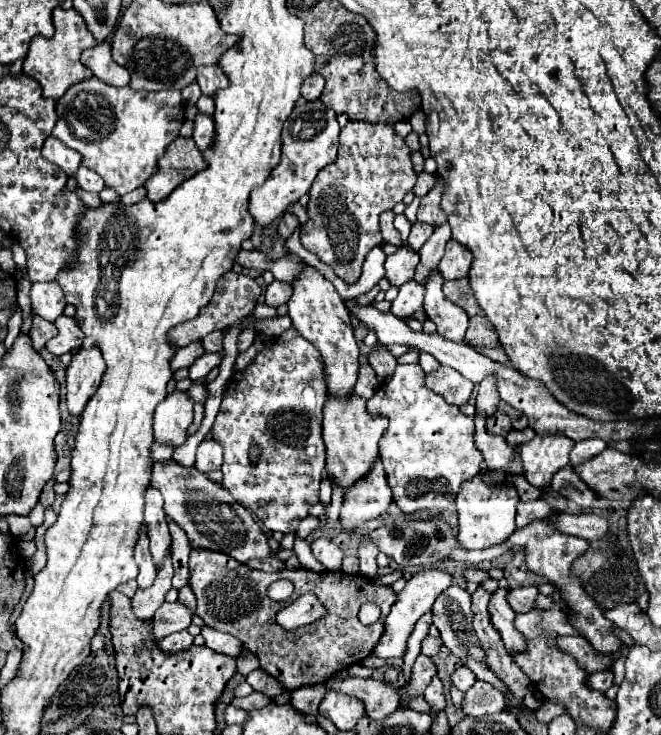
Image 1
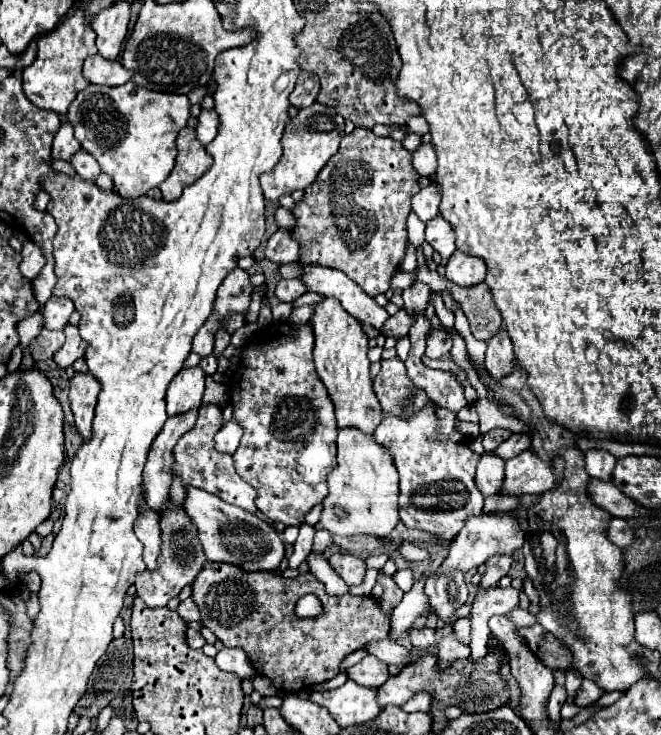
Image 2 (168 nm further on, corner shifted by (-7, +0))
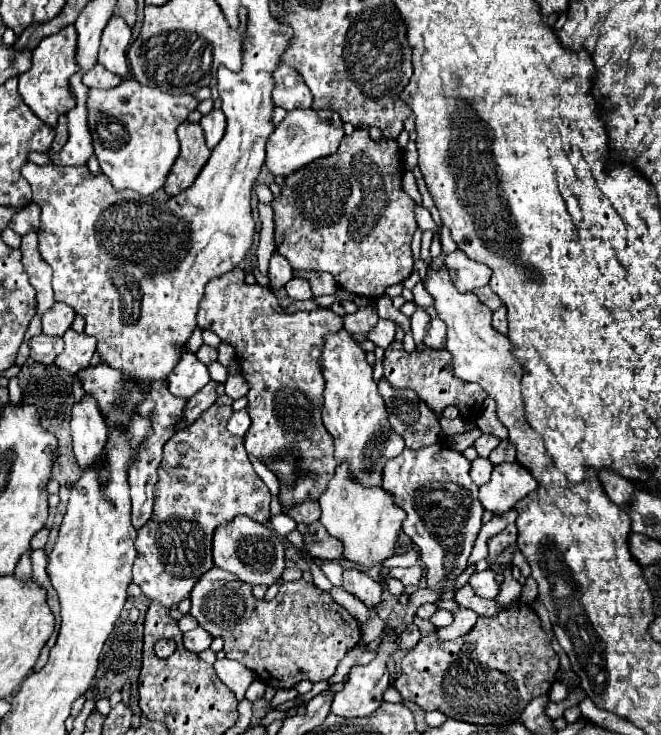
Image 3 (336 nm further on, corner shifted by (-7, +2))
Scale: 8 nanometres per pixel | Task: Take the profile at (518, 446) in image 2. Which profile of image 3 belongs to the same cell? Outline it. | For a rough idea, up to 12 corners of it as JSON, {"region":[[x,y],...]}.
{"region":[[505,439],[489,459],[493,465],[515,461],[515,447]]}

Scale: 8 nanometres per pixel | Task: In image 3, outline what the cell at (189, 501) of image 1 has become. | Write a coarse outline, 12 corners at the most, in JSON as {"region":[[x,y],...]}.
{"region":[[247,515],[219,525],[215,567],[273,585],[285,547]]}

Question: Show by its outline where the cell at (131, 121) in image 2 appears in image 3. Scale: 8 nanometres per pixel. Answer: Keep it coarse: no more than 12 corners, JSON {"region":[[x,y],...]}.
{"region":[[125,79],[89,89],[95,157],[117,191],[151,195],[199,101]]}

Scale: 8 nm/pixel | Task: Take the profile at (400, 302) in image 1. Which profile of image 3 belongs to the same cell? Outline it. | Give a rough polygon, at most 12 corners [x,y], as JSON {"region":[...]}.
{"region":[[379,319],[369,331],[377,347],[387,349],[395,341],[395,321]]}

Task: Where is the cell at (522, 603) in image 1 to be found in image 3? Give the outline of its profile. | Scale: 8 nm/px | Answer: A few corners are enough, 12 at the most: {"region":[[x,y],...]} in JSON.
{"region":[[491,569],[473,573],[469,585],[473,591],[495,601],[499,585]]}

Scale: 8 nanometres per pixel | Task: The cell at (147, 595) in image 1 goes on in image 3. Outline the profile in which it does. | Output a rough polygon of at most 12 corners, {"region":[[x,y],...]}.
{"region":[[233,409],[163,447],[133,581],[167,609],[213,567],[211,539],[271,493]]}

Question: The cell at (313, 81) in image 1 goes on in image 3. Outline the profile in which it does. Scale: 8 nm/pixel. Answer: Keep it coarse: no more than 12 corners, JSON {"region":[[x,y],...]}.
{"region":[[285,65],[275,69],[275,105],[311,107],[307,85]]}

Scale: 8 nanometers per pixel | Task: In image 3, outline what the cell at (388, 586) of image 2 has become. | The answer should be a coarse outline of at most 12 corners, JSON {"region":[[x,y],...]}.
{"region":[[387,633],[369,665],[355,665],[335,693],[331,713],[367,717],[389,687],[387,659],[397,633]]}

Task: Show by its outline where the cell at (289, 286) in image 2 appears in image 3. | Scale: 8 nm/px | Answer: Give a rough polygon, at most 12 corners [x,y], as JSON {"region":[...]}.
{"region":[[291,279],[285,291],[291,299],[311,299],[305,279]]}

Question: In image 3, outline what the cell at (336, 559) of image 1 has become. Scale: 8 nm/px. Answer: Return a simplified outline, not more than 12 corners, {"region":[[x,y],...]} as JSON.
{"region":[[357,567],[343,571],[343,587],[367,607],[381,599],[381,585]]}

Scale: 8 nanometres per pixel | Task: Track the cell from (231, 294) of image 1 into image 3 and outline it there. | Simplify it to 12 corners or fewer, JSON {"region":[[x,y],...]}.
{"region":[[205,343],[199,347],[197,357],[211,365],[217,361],[217,349],[207,347]]}

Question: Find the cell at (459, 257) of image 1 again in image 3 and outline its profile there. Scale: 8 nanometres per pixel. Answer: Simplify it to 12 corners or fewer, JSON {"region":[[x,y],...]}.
{"region":[[459,249],[445,257],[459,291],[479,289],[491,279],[487,265]]}

